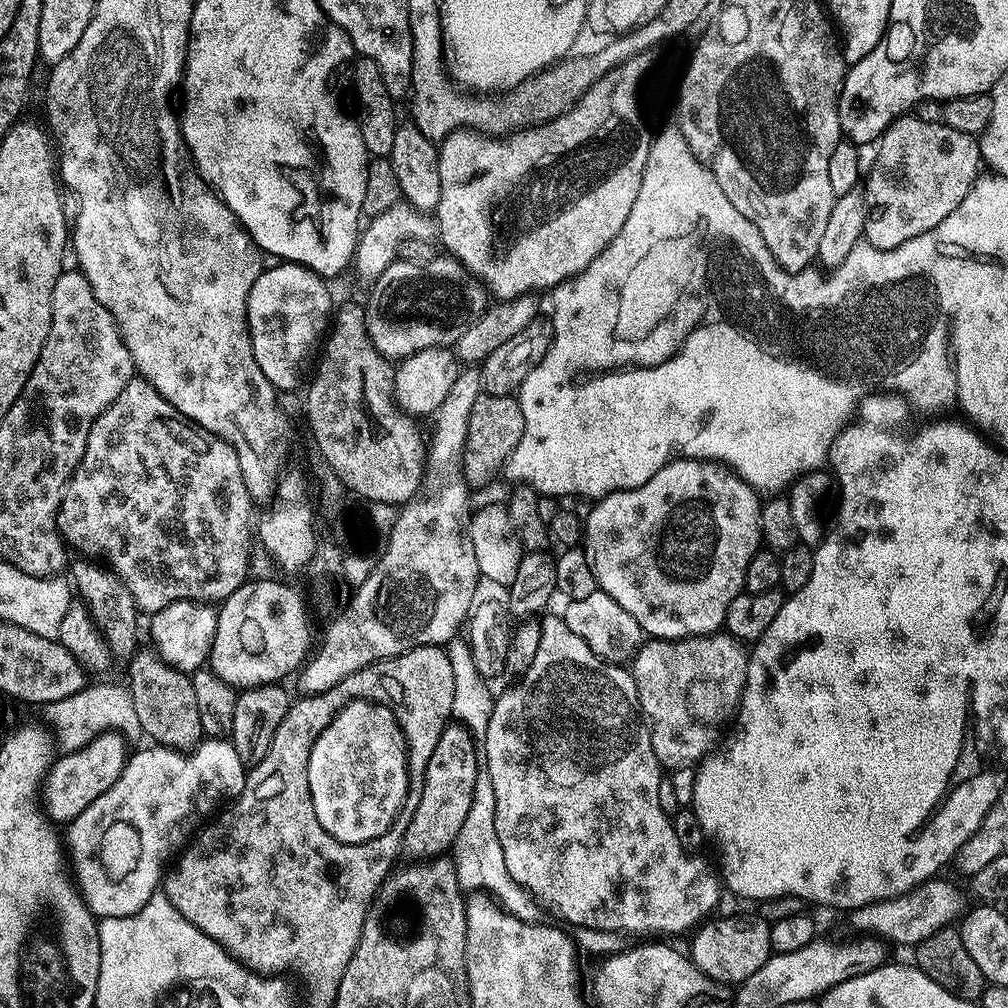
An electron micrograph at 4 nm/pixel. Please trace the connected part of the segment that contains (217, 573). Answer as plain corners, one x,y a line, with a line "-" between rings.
134,378
110,402
110,406
92,424
92,429
86,442
86,450
72,471
68,485
64,487
64,497
60,500
60,509
56,515
56,525
60,527
60,534
69,545
77,548
77,553
94,558
103,558
111,566
117,576
122,578
124,585
134,594
134,602
141,613
151,614
170,606
174,602
183,600
199,600
201,602
222,602
234,590
238,590
249,579
248,567
252,564
252,540
254,544
254,520
252,524
252,507
254,501
250,490
246,488
246,478
242,476
242,466
238,462
238,454
232,445
221,436
210,434
202,426
181,414
177,408
170,406
154,386
150,386
143,378

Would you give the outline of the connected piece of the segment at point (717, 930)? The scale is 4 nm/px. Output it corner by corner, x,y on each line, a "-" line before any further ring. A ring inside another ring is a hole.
728,916
725,920
709,919
691,933
692,952
690,960
697,971
715,980
721,986
739,986
758,966
773,955
770,946
770,925
764,920
748,916

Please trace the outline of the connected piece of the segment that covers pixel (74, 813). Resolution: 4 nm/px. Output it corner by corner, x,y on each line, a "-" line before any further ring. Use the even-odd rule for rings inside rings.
116,730
103,732
78,751
65,752
53,759
42,785
42,807
49,820
60,826
67,825
78,818
78,814
82,814
82,810
86,810
94,798
102,798
102,794
106,794
106,790
118,782
130,755
130,748
124,745
119,734

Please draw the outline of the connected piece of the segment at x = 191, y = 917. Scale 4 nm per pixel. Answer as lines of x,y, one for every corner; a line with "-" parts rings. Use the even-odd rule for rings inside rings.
434,644
415,648
389,660
374,662
350,674
350,678
342,678
338,686
330,686
330,690
322,694
303,695
297,704
296,701
289,703
286,718
282,718
282,726
274,730
266,754
257,764
247,769
240,795
211,823
195,833
191,843
167,869
162,880
164,896
170,898
174,910
178,910
178,914
182,914
186,922
198,926
202,934
214,938
214,942
221,944
245,969
256,974
282,974
280,972
286,968
294,968
305,976
313,994
320,996
324,1006
330,1006
336,1001
336,991
342,982
342,974
360,941
364,915
368,913
372,898
380,889
380,883
393,871
397,863
396,855
404,848
404,835
410,826
410,818
414,818
414,810
418,810
418,802
422,802
422,786
426,766
430,766
430,754
434,754
442,730
450,723
453,706
454,666
447,651
-
354,700
384,704
393,712
407,748
408,793
400,815
394,818
389,829
380,837
362,844
362,862
368,868
328,870
330,858
318,856
318,844
312,844
318,836
318,830
323,828
311,804
307,764
311,748
319,735

